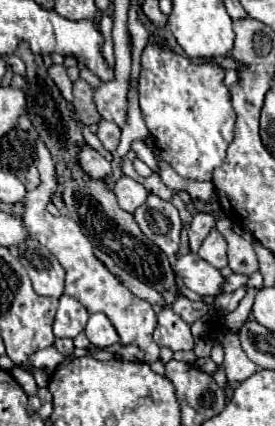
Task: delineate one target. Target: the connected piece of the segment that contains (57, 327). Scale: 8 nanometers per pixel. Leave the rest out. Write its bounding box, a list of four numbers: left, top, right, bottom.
[54,295,88,339]

